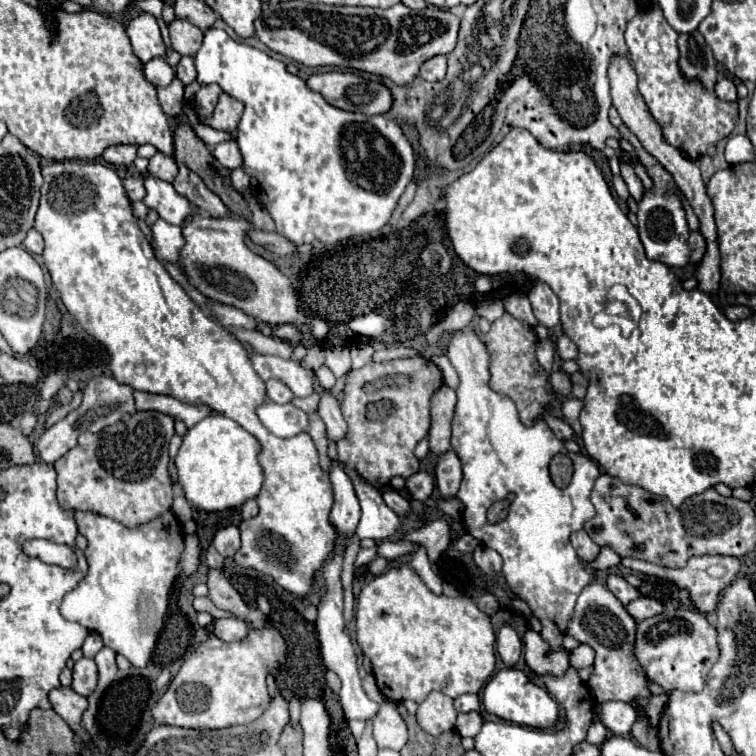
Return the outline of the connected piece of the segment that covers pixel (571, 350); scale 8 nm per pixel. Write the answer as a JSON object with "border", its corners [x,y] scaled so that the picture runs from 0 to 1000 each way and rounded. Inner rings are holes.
{"border":[[[741,444],[738,450],[735,450],[735,463],[738,463],[738,471],[743,474],[743,476],[757,476],[757,474],[762,474],[762,455],[751,447],[751,444]]]}

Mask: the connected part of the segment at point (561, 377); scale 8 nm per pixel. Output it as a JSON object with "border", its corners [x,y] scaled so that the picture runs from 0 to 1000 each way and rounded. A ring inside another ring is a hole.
{"border":[[[743,489],[730,492],[730,495],[728,495],[728,505],[730,505],[730,513],[733,513],[735,521],[741,521],[741,524],[754,524],[757,508],[754,508],[751,495],[746,495]]]}

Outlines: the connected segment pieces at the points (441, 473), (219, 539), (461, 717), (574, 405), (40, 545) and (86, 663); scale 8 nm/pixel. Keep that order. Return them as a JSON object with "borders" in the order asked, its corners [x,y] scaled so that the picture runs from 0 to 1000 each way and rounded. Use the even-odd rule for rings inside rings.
{"borders":[[[[593,595],[582,601],[579,614],[577,614],[577,640],[579,651],[585,659],[603,656],[611,635],[611,619],[608,619],[608,606],[603,603],[601,595]]],[[[302,696],[302,698],[288,701],[283,714],[280,714],[280,720],[296,738],[310,735],[315,730],[315,725],[317,725],[317,704],[315,704],[315,698]]],[[[619,942],[619,944],[606,944],[606,952],[603,952],[603,966],[608,974],[622,974],[627,976],[635,963],[638,963],[638,947],[635,942]]],[[[751,526],[751,529],[743,534],[743,548],[746,548],[749,558],[757,563],[762,579],[770,574],[770,563],[767,563],[767,558],[765,558],[767,542],[770,542],[770,532],[762,529],[762,526]]],[[[34,714],[29,720],[32,733],[42,735],[42,738],[53,738],[61,746],[74,746],[82,751],[101,751],[101,733],[95,725],[90,722],[79,722],[63,714]]],[[[106,870],[98,878],[95,894],[98,894],[95,913],[119,913],[119,918],[127,913],[130,886],[127,886],[127,876],[122,870]]]]}

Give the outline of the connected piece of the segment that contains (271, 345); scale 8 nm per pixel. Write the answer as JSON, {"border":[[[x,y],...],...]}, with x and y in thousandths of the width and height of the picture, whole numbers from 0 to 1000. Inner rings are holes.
{"border":[[[310,437],[312,447],[317,452],[328,452],[333,458],[333,466],[341,468],[362,468],[376,476],[386,474],[386,455],[362,444],[349,444],[347,439],[331,439],[331,437]]]}

